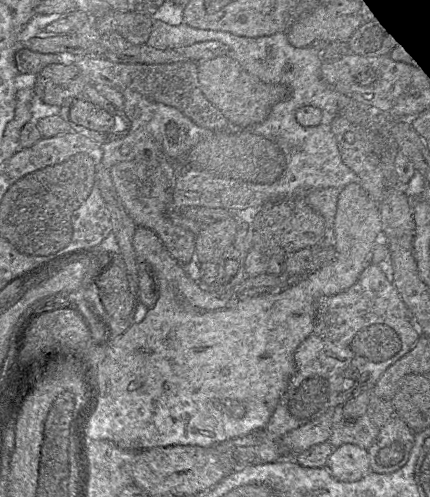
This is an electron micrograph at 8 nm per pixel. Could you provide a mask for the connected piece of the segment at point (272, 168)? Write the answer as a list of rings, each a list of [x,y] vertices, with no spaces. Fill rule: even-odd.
[[[125,88],[121,92],[124,98],[124,105],[122,111],[130,121],[130,131],[126,136],[107,142],[102,145],[102,151],[103,151],[102,165],[106,169],[111,169],[111,167],[116,163],[124,161],[132,161],[136,157],[144,153],[155,154],[158,157],[159,162],[167,161],[170,167],[171,194],[172,194],[172,201],[168,204],[167,216],[172,221],[173,224],[180,226],[186,230],[189,230],[195,235],[199,233],[203,225],[184,217],[182,215],[182,209],[185,207],[199,206],[199,207],[209,207],[209,208],[223,208],[232,213],[238,213],[240,211],[244,211],[245,209],[258,209],[262,205],[264,205],[268,200],[277,196],[304,195],[305,193],[311,191],[312,189],[326,188],[326,187],[345,187],[349,184],[359,182],[359,178],[355,174],[355,172],[352,169],[350,169],[342,160],[338,142],[336,140],[336,137],[332,131],[330,124],[321,123],[317,126],[303,126],[297,121],[296,118],[297,111],[304,106],[311,106],[311,103],[302,104],[297,108],[290,109],[287,112],[283,112],[283,108],[286,108],[290,103],[279,103],[278,105],[273,106],[268,117],[261,123],[253,124],[247,127],[240,127],[235,124],[231,124],[229,122],[226,129],[210,130],[196,125],[189,117],[187,117],[185,114],[183,114],[180,110],[178,110],[175,107],[151,101],[145,96],[141,95],[140,93],[131,90],[129,88]]]

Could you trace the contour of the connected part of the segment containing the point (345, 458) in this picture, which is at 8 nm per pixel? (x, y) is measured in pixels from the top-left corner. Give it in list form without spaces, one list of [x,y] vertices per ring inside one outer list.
[[[342,444],[334,450],[325,466],[341,481],[358,481],[371,471],[369,451],[356,444]]]

